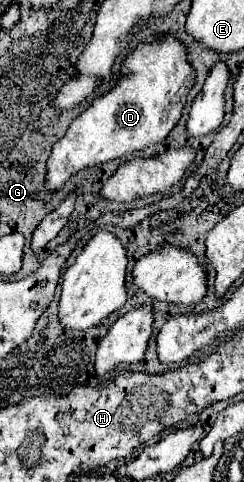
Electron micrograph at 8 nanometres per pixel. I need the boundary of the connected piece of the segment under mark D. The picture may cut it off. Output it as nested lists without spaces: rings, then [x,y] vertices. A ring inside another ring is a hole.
[[[167,34],[157,42],[137,46],[121,66],[119,84],[81,112],[69,126],[67,134],[53,144],[53,152],[47,160],[47,192],[61,190],[73,174],[85,168],[163,144],[179,122],[193,84],[195,72],[185,60],[185,46],[177,38]]]

